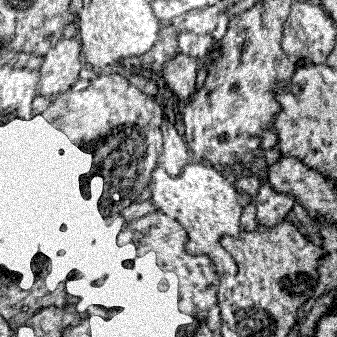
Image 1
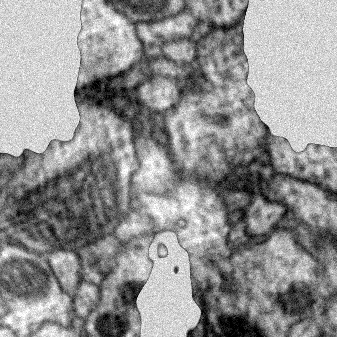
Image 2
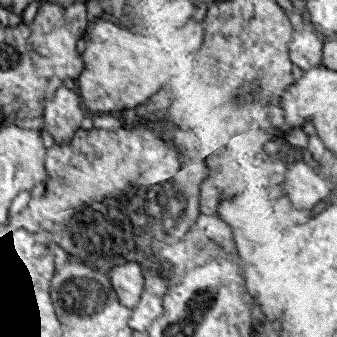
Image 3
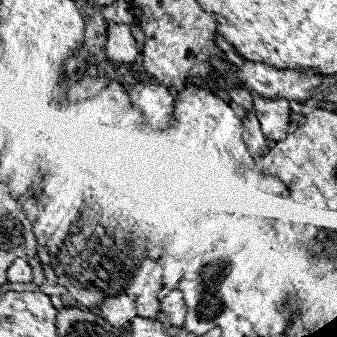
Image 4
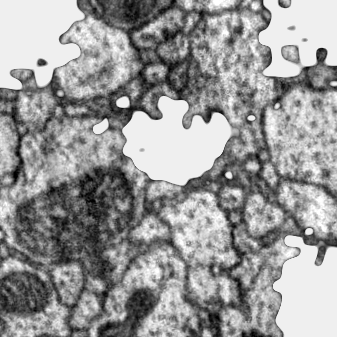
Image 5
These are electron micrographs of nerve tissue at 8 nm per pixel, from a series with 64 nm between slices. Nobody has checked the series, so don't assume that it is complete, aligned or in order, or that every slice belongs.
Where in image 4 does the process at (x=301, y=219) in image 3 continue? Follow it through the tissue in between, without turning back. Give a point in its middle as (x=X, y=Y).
(x=254, y=136)

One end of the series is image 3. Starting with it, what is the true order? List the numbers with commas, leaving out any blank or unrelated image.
3, 5, 2, 1, 4

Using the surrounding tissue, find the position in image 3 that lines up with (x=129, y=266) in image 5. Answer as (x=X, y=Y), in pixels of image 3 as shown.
(x=187, y=265)

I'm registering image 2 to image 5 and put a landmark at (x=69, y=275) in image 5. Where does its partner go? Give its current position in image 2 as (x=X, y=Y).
(x=67, y=265)

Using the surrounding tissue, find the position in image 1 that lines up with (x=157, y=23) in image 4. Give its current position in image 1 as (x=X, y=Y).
(x=222, y=83)

